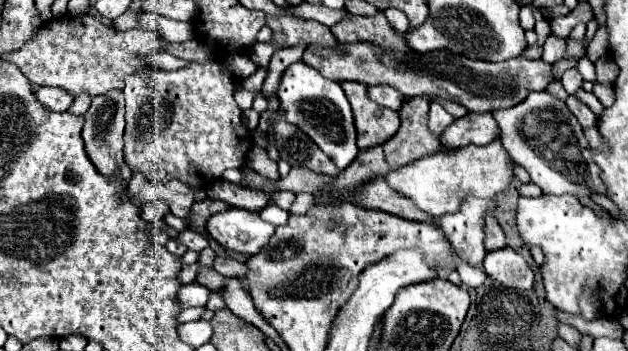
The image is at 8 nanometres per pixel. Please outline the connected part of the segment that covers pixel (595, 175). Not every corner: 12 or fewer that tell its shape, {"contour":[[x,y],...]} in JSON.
{"contour":[[563,100],[493,110],[501,144],[543,194],[605,194]]}

